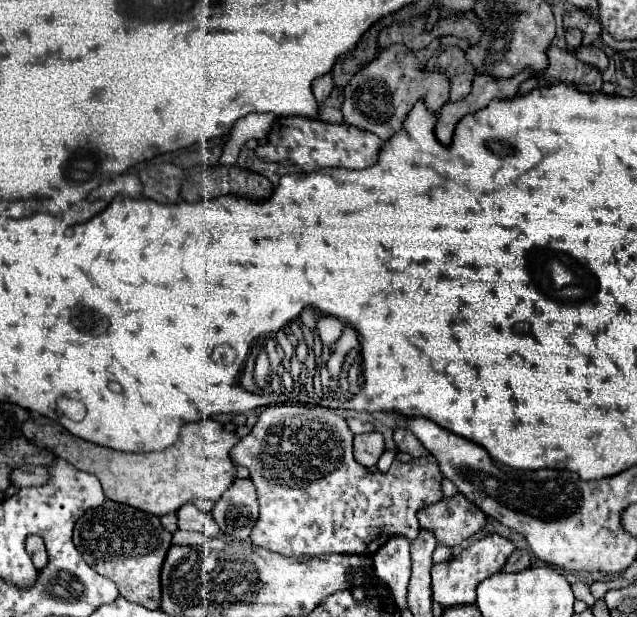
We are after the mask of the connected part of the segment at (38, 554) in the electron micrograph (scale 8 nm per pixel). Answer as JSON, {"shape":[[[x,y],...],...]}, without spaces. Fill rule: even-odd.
{"shape":[[[28,536],[28,540],[26,540],[26,552],[30,554],[36,570],[42,570],[48,564],[48,552],[46,552],[44,540],[40,536]]]}

